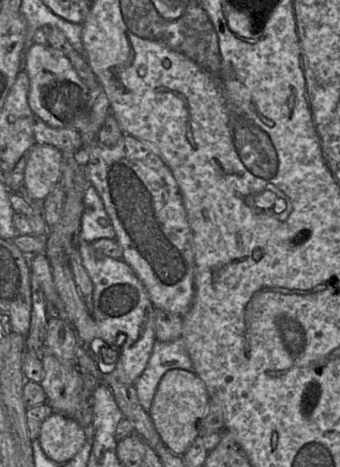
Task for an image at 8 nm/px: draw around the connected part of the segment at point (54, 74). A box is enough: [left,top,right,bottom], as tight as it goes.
[24,43,100,145]

